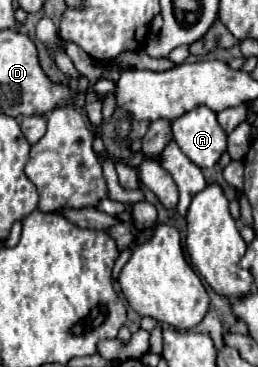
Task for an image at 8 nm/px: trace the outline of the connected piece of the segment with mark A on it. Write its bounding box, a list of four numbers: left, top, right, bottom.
[172,106,226,168]

